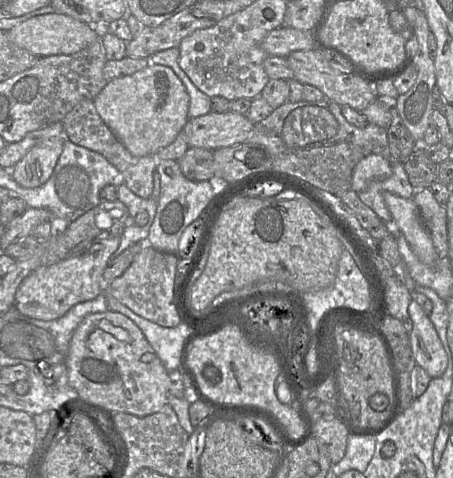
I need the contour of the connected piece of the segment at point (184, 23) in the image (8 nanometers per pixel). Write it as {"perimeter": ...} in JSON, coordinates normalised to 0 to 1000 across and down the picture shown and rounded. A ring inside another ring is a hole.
{"perimeter":[[[424,17],[406,19],[347,56],[313,54],[307,69],[280,90],[278,117],[331,121],[344,109],[395,100],[404,79],[475,48],[466,38],[430,33]]]}

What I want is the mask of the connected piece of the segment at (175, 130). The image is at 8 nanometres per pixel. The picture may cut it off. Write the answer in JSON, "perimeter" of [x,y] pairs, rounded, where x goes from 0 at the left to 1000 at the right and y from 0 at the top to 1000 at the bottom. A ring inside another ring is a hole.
{"perimeter":[[[329,130],[318,144],[291,157],[245,165],[208,207],[212,230],[258,291],[296,326],[340,322],[375,303],[417,251],[419,203],[395,161],[371,138]]]}

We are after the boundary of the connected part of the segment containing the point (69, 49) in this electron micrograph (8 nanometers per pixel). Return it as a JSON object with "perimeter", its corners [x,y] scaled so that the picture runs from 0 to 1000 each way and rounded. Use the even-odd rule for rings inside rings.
{"perimeter":[[[108,27],[71,36],[18,65],[20,84],[82,119],[155,115],[221,79],[208,52],[196,52],[150,31]]]}

